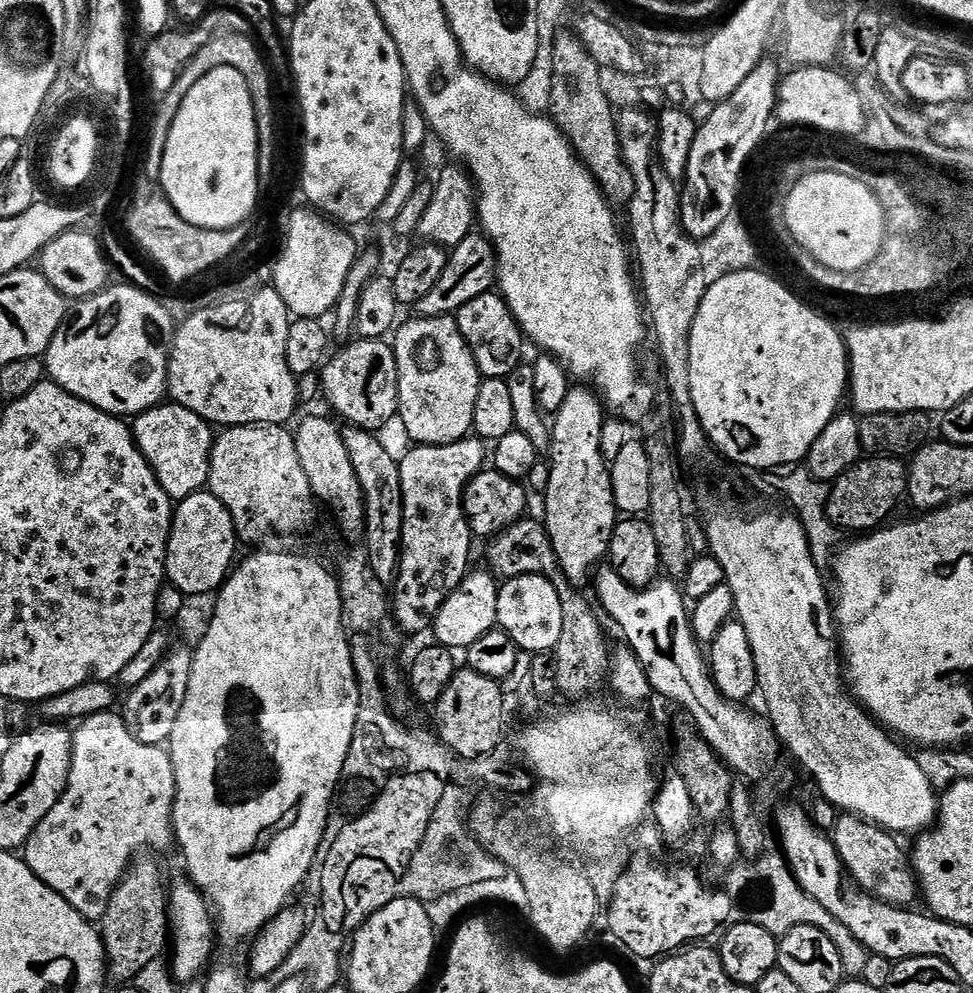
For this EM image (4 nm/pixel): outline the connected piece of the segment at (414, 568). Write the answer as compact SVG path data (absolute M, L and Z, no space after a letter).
M462 438L458 442L453 444L447 442L425 442L423 444L417 444L409 447L409 452L399 457L399 465L401 472L401 494L404 499L404 521L402 522L402 538L401 538L401 550L400 550L400 562L399 571L396 573L396 579L394 581L394 589L390 596L390 608L394 613L396 612L396 620L401 624L403 631L408 632L424 632L433 627L436 623L436 616L442 610L442 606L446 602L446 598L450 598L450 594L455 590L459 584L461 584L470 571L470 565L468 565L468 559L472 556L472 543L474 543L474 537L472 535L472 526L468 522L468 515L464 513L464 487L474 479L475 476L485 467L484 459L489 459L489 449L486 447L485 441L479 438Z

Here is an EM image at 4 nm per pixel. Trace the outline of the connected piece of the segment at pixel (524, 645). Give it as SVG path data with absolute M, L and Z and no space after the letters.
M526 574L505 579L499 589L497 625L510 634L521 653L555 650L564 633L564 607L554 582L545 576Z

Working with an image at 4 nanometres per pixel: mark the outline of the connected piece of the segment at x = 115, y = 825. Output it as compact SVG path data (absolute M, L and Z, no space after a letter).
M115 711L87 716L79 721L72 738L72 765L66 790L58 798L54 810L38 822L22 849L22 858L30 870L50 890L54 890L78 914L90 922L104 919L104 911L116 884L124 877L133 860L144 847L164 852L173 847L172 803L176 797L176 775L172 757L161 745L143 744L130 734L123 715Z

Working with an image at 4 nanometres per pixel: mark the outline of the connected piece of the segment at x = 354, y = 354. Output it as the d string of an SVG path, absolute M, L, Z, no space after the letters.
M355 339L356 342L352 343L350 346L342 349L337 355L336 353L325 363L324 367L321 369L321 393L323 397L327 398L329 404L342 416L348 420L347 423L359 427L366 431L380 432L384 426L388 425L392 420L395 421L397 414L399 413L400 406L400 371L398 370L397 356L395 349L383 339Z

